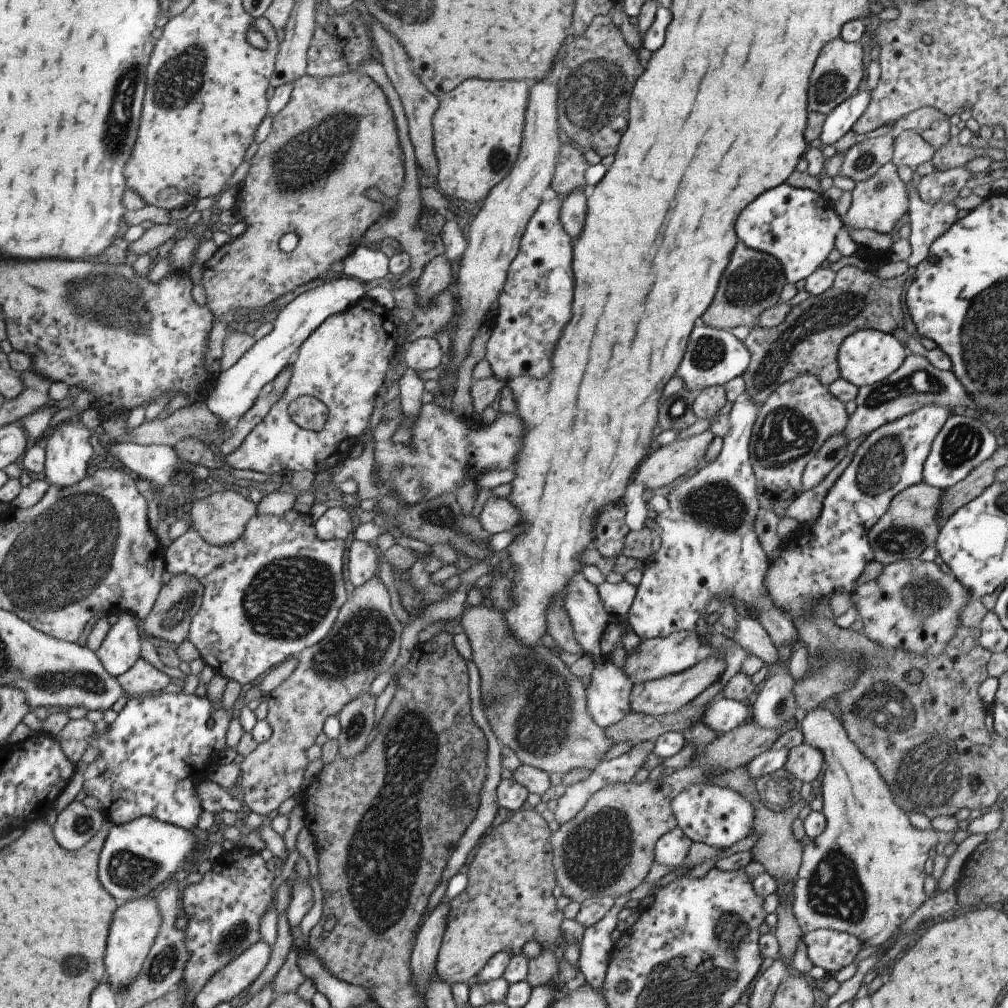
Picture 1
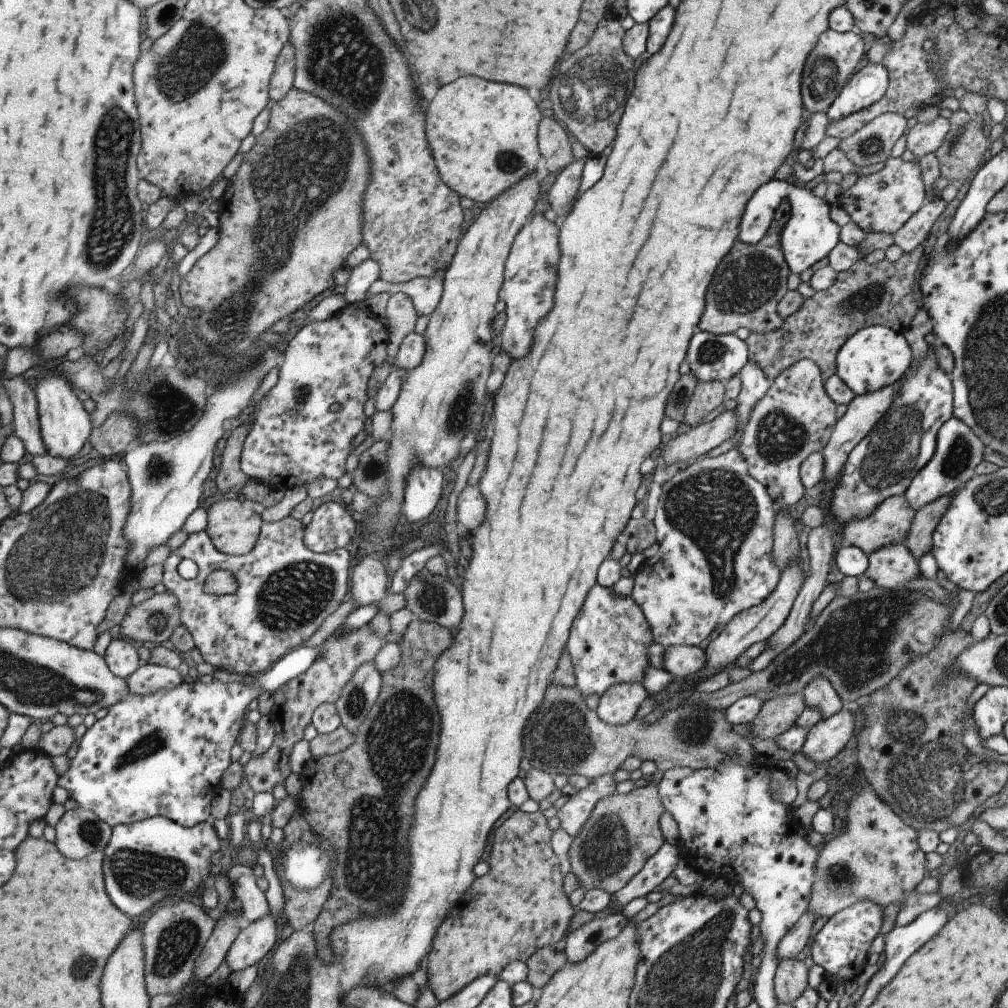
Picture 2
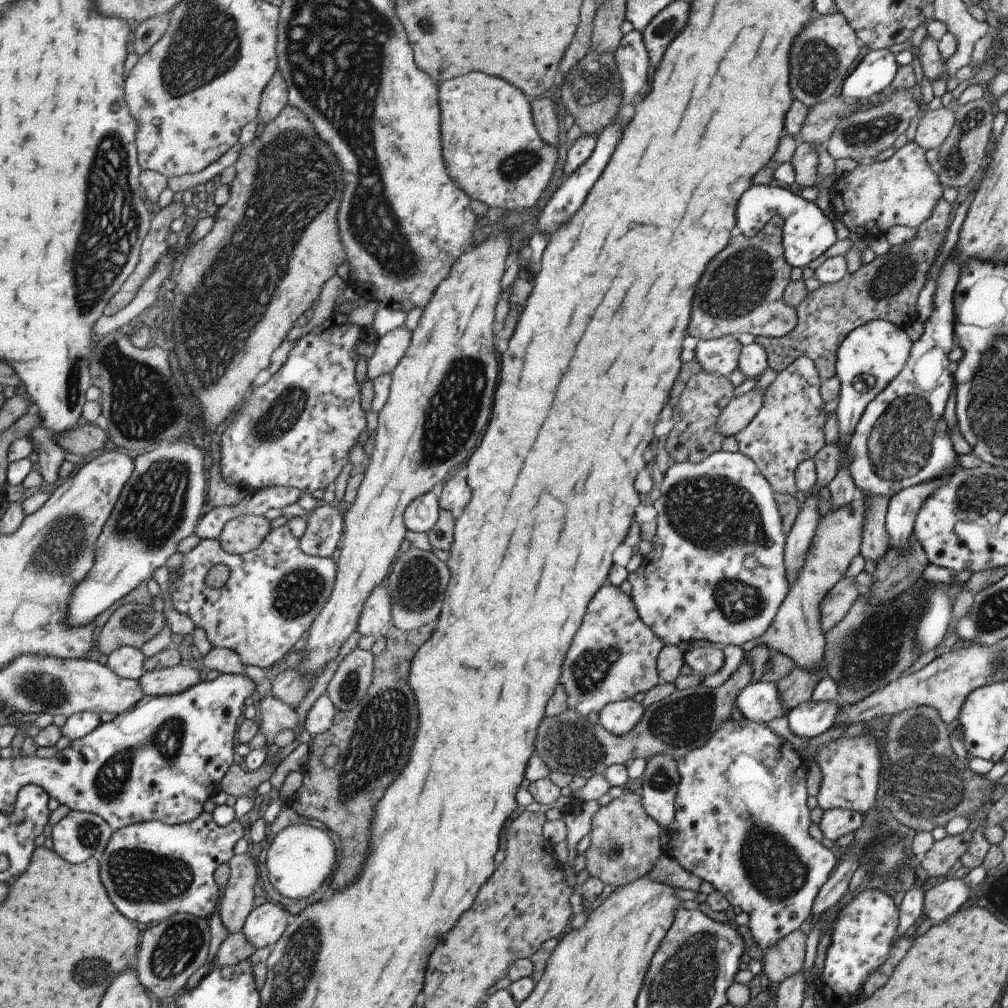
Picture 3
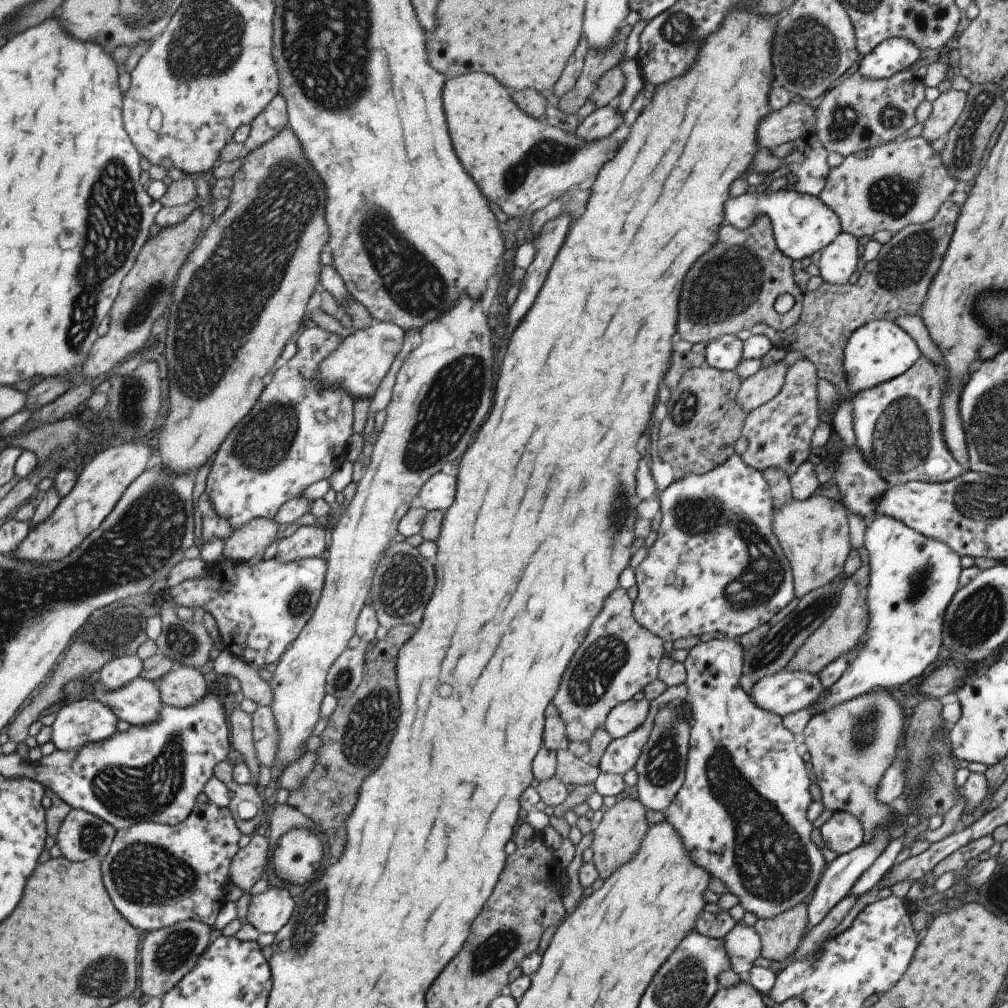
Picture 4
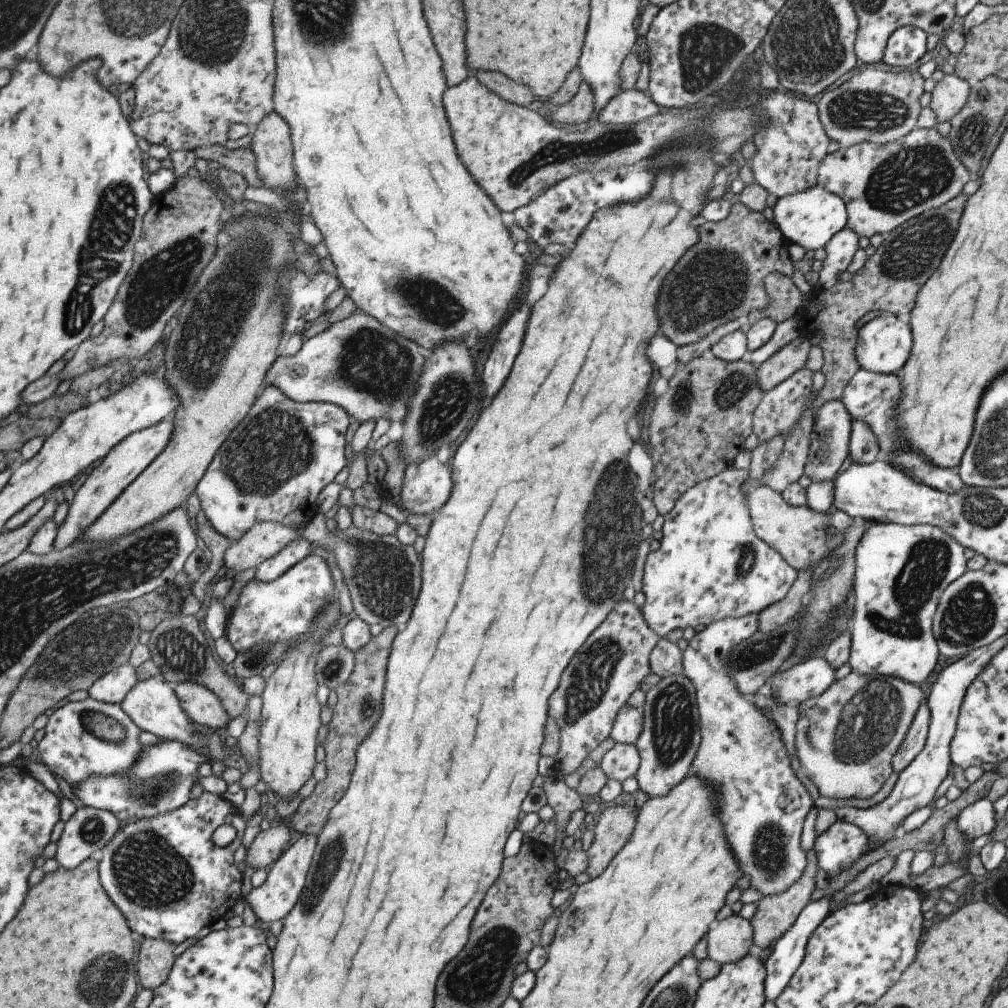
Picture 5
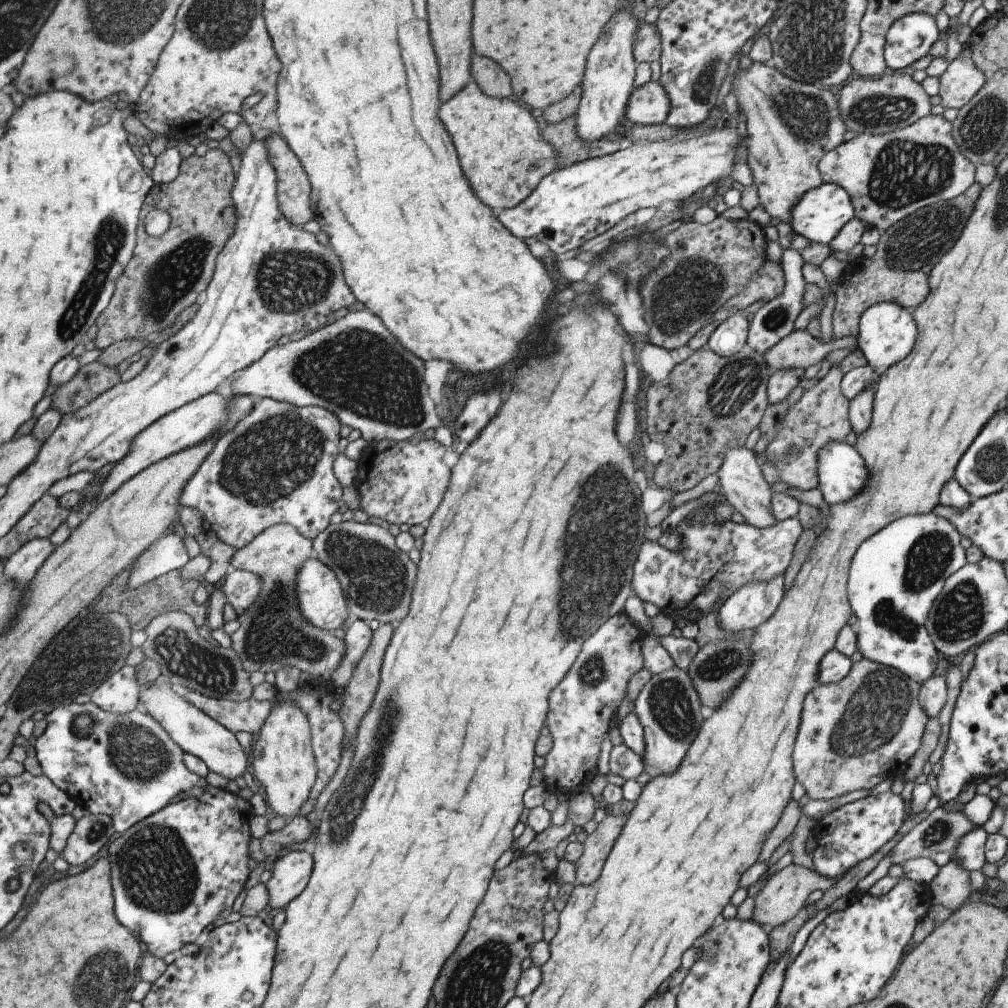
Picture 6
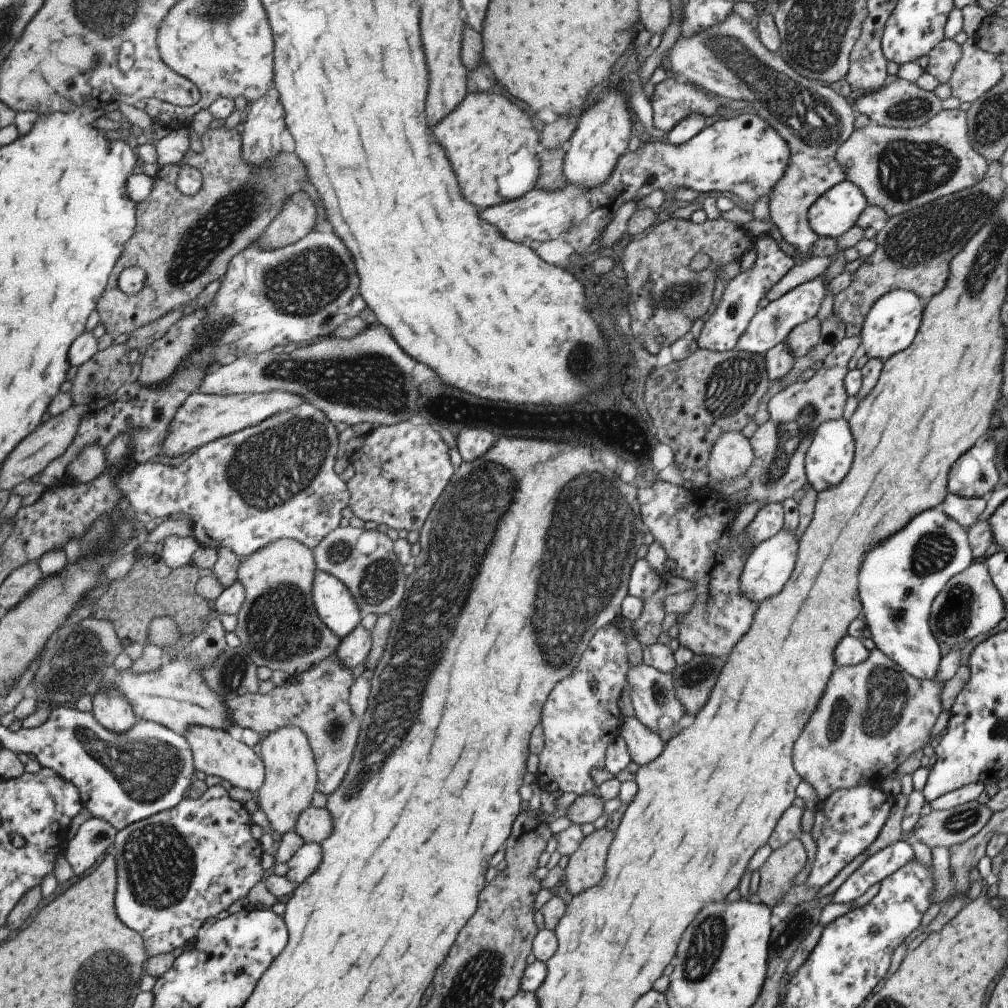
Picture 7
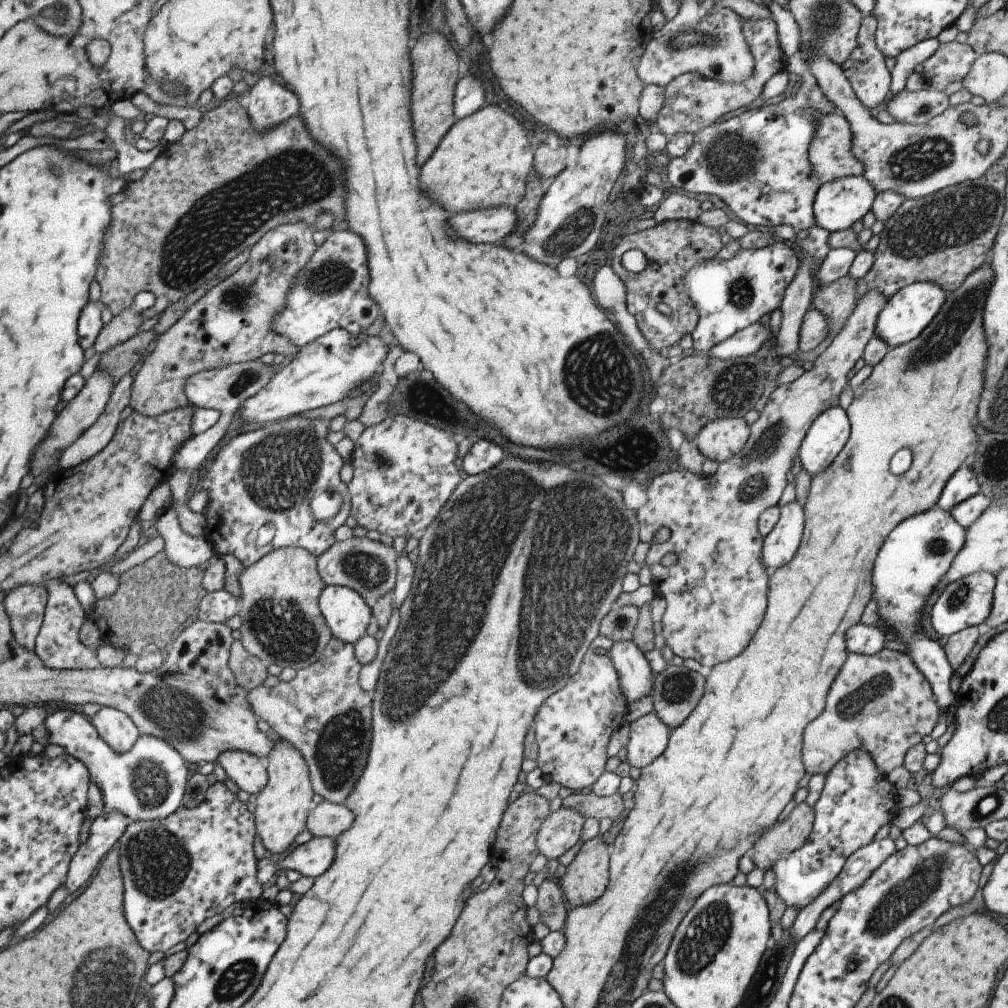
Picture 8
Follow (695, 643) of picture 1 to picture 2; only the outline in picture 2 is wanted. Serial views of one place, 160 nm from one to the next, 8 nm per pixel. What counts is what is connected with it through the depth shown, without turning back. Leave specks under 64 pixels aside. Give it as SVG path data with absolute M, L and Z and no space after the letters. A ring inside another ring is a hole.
M671 646L664 648L661 664L663 671L674 678L685 678L704 666L705 652L695 646Z

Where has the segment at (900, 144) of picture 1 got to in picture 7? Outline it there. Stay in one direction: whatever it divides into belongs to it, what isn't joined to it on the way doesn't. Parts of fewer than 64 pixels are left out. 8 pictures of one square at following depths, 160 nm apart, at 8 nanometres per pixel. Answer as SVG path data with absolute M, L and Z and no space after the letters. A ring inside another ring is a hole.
M973 36L967 37L960 44L959 60L947 80L950 96L973 102L999 82L1005 68L991 53L981 50Z

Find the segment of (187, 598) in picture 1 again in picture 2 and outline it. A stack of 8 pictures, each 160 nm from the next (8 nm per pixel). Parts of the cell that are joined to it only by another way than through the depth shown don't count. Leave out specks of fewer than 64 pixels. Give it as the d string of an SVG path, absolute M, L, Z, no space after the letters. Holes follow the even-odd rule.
M153 594L135 606L129 606L114 634L140 645L143 642L161 643L169 639L175 626L180 626L177 600L173 594Z

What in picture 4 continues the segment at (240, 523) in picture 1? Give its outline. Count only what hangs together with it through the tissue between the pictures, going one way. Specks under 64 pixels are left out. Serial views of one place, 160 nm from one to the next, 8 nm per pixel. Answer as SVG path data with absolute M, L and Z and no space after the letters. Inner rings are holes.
M252 518L242 527L232 529L231 534L222 540L222 556L233 562L246 562L275 539L276 529L277 524L271 519Z

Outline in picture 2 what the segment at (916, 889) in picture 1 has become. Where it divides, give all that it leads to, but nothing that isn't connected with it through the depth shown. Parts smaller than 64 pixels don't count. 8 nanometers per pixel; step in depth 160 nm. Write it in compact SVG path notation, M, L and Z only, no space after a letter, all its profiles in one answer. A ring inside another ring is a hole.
M817 676L807 682L807 686L803 688L802 696L805 700L805 707L819 710L822 720L833 716L844 706L831 684L825 678L817 678ZM857 769L852 776L853 794L850 797L844 797L847 802L847 818L843 823L843 829L835 832L829 838L826 838L823 846L819 846L817 862L815 862L815 874L813 874L813 884L809 902L807 902L806 912L811 912L815 919L832 918L833 914L845 910L853 902L859 900L871 900L875 906L879 904L881 910L884 910L893 902L904 903L910 895L913 895L915 886L926 877L924 867L924 853L918 848L916 842L916 832L905 825L887 806L877 798L877 794L869 788L868 782L863 778Z

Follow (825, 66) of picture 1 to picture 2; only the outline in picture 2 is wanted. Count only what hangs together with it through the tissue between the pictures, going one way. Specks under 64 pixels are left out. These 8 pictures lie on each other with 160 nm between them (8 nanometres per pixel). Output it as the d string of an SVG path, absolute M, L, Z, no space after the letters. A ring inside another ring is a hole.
M827 30L825 34L821 34L801 72L801 100L805 110L813 114L825 113L841 92L841 88L849 82L863 54L863 40L853 30L841 33Z

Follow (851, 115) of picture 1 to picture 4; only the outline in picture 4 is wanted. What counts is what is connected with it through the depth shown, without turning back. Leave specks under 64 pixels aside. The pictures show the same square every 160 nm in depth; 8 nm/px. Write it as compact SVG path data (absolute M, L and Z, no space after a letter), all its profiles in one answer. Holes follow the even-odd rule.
M905 38L881 41L863 55L855 74L866 79L886 79L895 73L918 64L919 50Z

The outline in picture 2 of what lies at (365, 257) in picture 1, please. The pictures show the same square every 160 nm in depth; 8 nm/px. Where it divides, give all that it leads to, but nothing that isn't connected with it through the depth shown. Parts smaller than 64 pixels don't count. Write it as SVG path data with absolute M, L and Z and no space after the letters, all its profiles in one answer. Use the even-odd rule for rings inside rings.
M365 258L357 266L350 269L349 279L345 284L345 291L342 295L346 305L365 301L364 295L373 282L379 279L379 268L377 262L371 258Z

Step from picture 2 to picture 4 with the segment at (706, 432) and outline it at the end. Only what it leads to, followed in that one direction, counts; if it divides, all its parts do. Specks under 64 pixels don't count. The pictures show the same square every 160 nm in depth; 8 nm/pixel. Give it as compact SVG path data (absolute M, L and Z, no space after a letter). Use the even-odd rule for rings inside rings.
M777 362L744 378L736 392L736 403L740 409L748 413L773 398L773 395L777 394L783 386L785 371L786 368L781 365L781 362Z

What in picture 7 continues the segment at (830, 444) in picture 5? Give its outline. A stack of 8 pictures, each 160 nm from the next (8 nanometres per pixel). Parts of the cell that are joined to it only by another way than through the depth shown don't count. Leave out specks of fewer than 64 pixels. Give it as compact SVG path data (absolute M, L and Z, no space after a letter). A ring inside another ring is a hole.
M843 337L830 353L815 367L811 378L786 386L771 397L767 405L768 417L756 427L748 440L753 451L750 467L744 474L751 485L747 489L748 504L753 500L767 500L780 503L797 492L808 480L804 471L804 458L812 441L814 430L825 421L841 419L843 406L848 397L843 379L847 362L854 354L859 354L860 338Z

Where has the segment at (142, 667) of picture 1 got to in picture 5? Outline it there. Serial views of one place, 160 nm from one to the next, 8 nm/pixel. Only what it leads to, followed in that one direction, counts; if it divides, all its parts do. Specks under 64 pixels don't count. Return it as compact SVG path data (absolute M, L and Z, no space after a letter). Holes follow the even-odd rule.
M185 681L176 682L172 686L179 706L193 723L218 730L232 720L220 705L220 700L206 686Z

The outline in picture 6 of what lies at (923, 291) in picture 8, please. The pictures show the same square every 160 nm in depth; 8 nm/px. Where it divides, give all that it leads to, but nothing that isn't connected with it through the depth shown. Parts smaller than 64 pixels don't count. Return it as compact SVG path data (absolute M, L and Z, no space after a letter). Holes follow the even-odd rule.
M883 301L862 312L858 320L856 346L865 357L866 364L882 373L909 354L913 343L916 341L916 334L916 326L911 311L900 307L897 303Z

